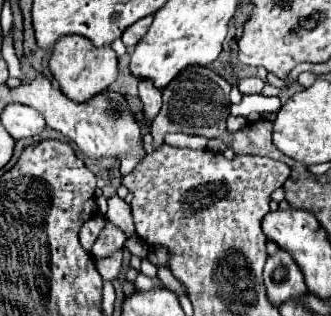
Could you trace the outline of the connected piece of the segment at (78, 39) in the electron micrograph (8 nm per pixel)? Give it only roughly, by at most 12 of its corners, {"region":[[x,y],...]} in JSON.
{"region":[[61,36],[49,70],[75,102],[117,78],[117,56],[83,36]]}

